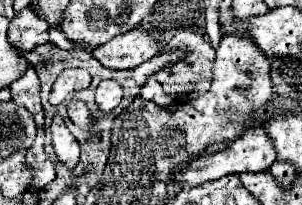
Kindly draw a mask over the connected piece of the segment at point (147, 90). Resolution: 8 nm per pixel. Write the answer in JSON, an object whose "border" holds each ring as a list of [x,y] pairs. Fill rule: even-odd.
{"border":[[[150,78],[150,80],[144,84],[140,96],[142,96],[144,100],[150,100],[150,102],[158,104],[158,106],[172,106],[172,104],[176,104],[176,100],[162,90],[162,86],[160,86],[160,82],[156,82],[156,78]]]}

